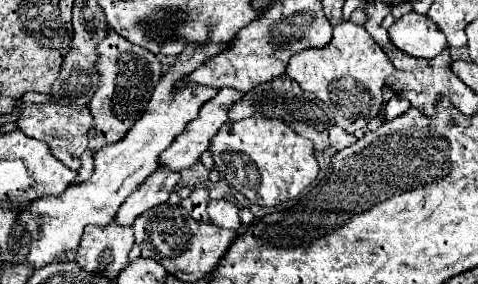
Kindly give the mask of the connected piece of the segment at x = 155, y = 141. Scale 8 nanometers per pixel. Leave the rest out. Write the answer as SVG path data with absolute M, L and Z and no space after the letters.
M229 44L187 46L175 58L173 66L157 82L141 120L135 122L135 126L127 132L127 136L121 142L101 148L93 156L95 158L93 176L79 186L69 186L61 196L43 196L29 204L29 208L19 218L27 224L27 230L33 238L27 256L31 266L43 268L51 262L57 262L61 252L75 252L79 248L79 240L87 224L103 226L113 222L119 204L125 202L125 198L157 168L157 156L165 148L169 148L169 144L173 144L173 140L185 130L185 126L191 120L199 116L201 106L219 92L217 88L205 88L197 84L185 84L185 88L181 88L181 78L191 74L195 68L199 68L199 64L225 52L227 46Z

